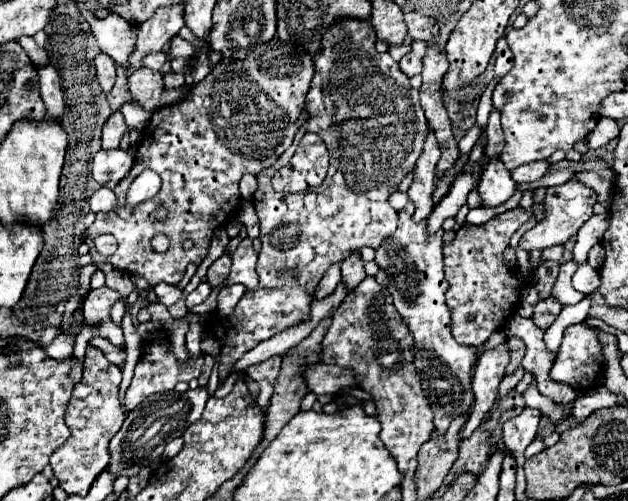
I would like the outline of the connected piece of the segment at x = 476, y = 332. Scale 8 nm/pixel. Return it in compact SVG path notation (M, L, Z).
M518 206L494 216L482 226L464 224L456 232L454 242L444 246L444 276L448 280L446 302L452 314L452 334L460 344L484 344L488 336L494 330L504 328L506 320L516 312L526 280L516 270L508 270L504 266L502 254L504 248L510 244L512 234L530 218L530 214L532 212Z

